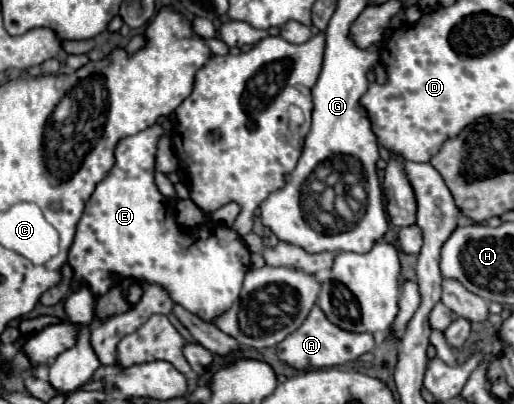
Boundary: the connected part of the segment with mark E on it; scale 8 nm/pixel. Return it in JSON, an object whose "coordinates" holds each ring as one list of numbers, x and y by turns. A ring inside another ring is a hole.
{"coordinates":[[155,124,143,134,117,142,115,164,85,204,69,248,67,262,73,268,71,290,89,284,93,296,103,296,113,286,113,274,135,278,141,284,165,288,175,304,211,322,239,296,243,276,251,266,249,250,241,236,225,224,207,222,197,228,183,228,177,222,173,204,157,190,153,178,157,144,165,134,163,126]]}

